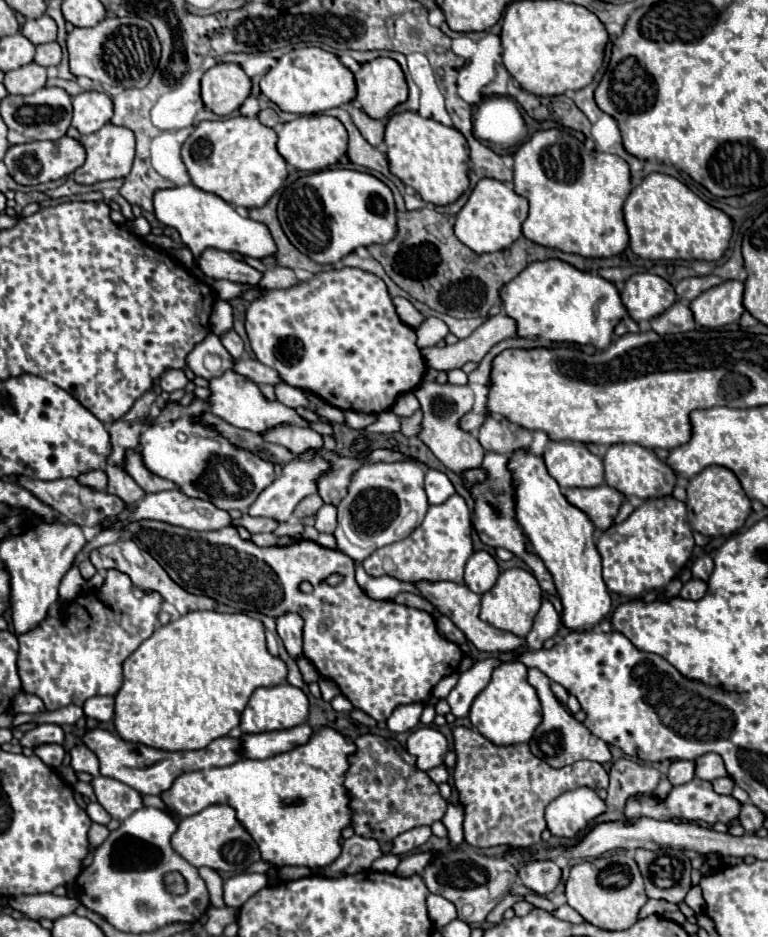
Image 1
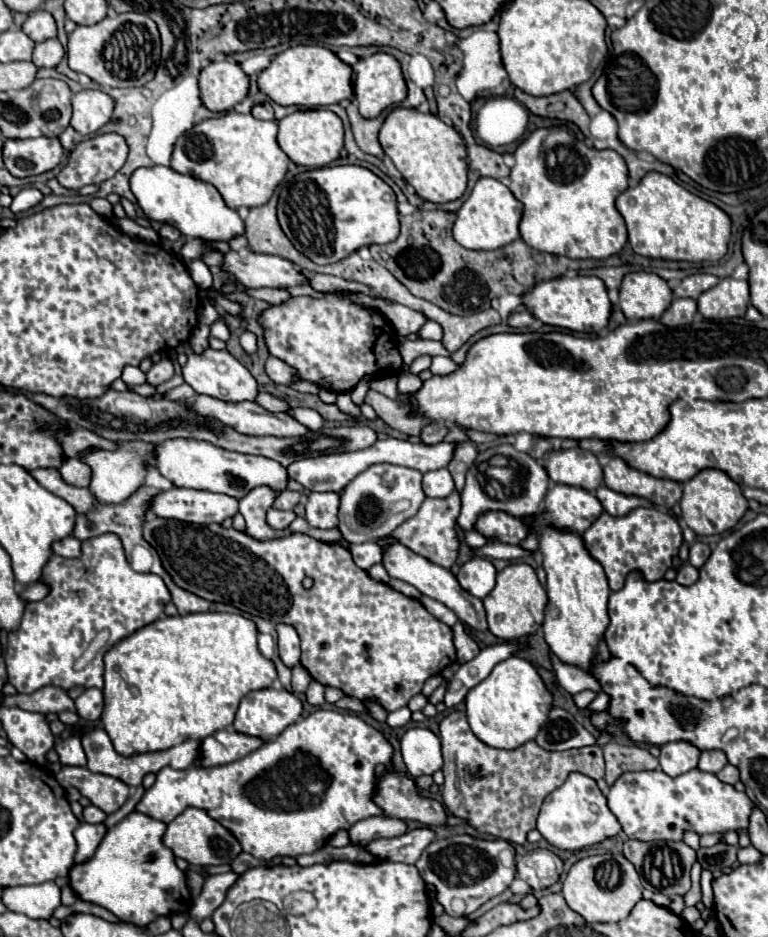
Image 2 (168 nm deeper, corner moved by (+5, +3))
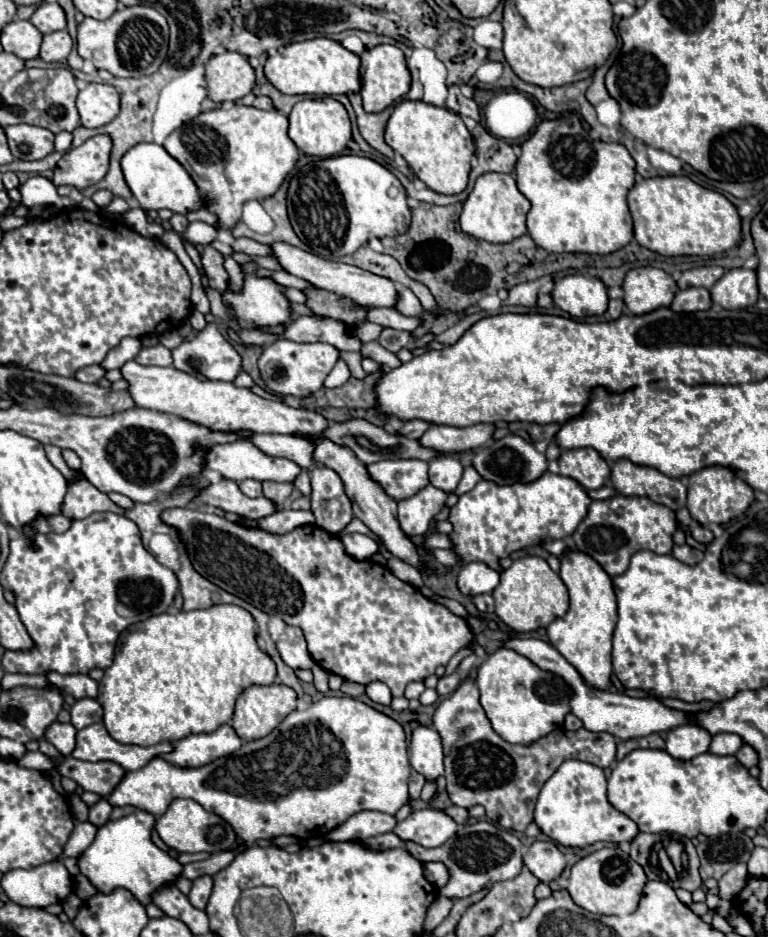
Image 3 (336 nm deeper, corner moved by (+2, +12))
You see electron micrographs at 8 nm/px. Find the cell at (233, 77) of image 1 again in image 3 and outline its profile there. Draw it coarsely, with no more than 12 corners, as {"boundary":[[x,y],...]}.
{"boundary":[[238,52],[206,64],[208,98],[240,100],[254,68]]}

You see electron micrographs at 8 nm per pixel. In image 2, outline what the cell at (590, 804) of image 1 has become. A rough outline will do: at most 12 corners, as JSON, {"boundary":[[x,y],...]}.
{"boundary":[[571,773],[545,797],[537,829],[579,851],[621,825],[597,783]]}

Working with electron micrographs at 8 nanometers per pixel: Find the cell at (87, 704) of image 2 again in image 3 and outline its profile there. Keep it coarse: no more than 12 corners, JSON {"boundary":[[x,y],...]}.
{"boundary":[[46,674],[48,682],[76,700],[98,696],[88,674]]}

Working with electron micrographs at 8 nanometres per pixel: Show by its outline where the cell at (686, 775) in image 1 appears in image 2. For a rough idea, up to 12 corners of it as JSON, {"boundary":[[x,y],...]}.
{"boundary":[[683,741],[663,745],[661,771],[679,777],[697,767],[701,751]]}

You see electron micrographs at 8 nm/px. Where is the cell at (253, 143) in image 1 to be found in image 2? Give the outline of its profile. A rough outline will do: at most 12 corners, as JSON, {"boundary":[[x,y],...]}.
{"boundary":[[227,111],[197,123],[171,167],[231,209],[269,201],[289,157],[277,123]]}

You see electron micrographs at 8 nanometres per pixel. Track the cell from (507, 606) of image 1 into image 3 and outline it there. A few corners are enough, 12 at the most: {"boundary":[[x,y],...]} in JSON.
{"boundary":[[544,558],[500,574],[496,614],[516,632],[568,612],[568,590]]}

